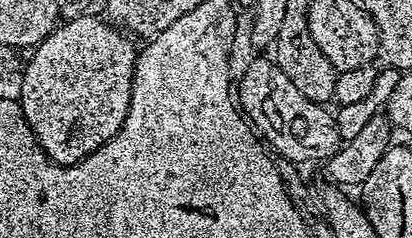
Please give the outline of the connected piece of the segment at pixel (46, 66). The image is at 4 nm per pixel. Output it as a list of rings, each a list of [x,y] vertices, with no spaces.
[[[90,16],[70,18],[57,24],[49,36],[31,50],[32,58],[24,65],[19,99],[24,118],[26,123],[30,123],[42,151],[59,165],[78,163],[105,145],[122,127],[130,107],[137,46],[132,46],[133,38],[111,21],[103,16]]]

